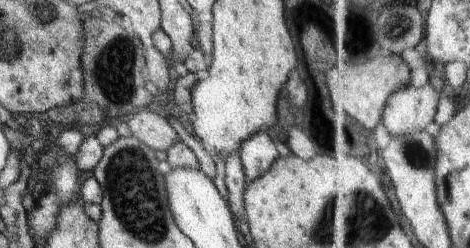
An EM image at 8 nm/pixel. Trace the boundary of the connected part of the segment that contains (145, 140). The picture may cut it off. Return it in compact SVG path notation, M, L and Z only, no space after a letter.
M150 108L133 113L126 124L134 138L138 138L142 144L146 144L154 152L168 150L174 142L179 140L176 130L168 124L167 118L159 116Z

